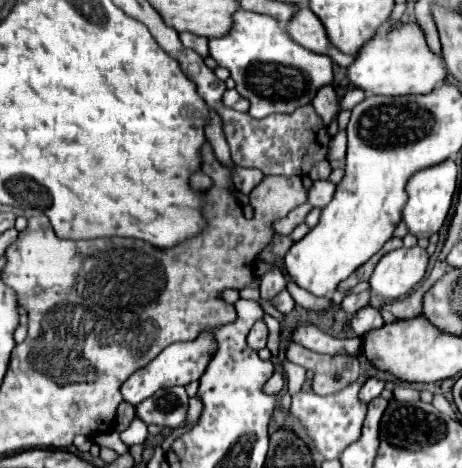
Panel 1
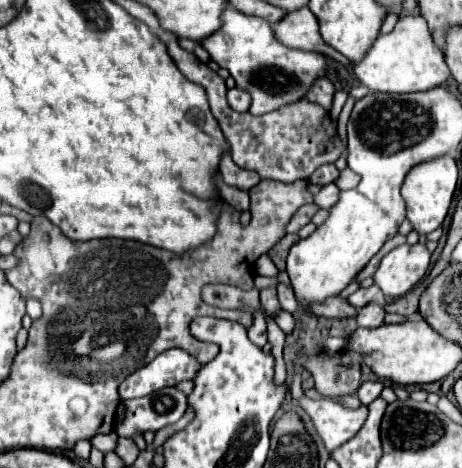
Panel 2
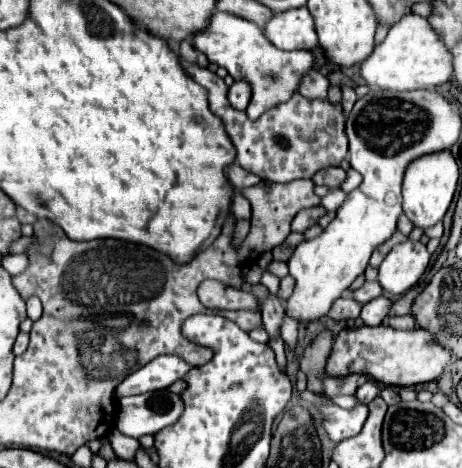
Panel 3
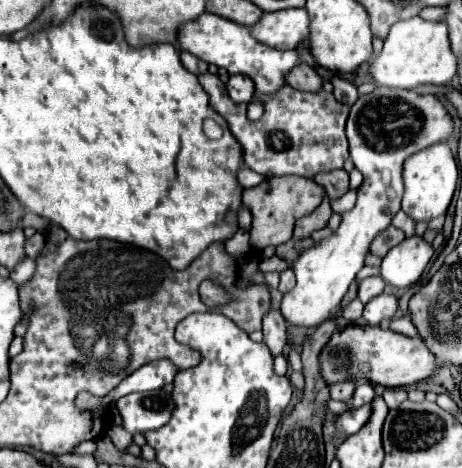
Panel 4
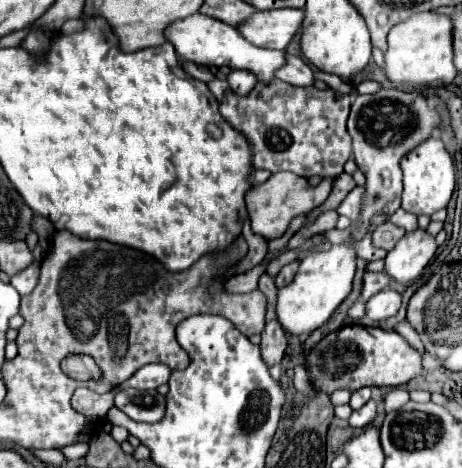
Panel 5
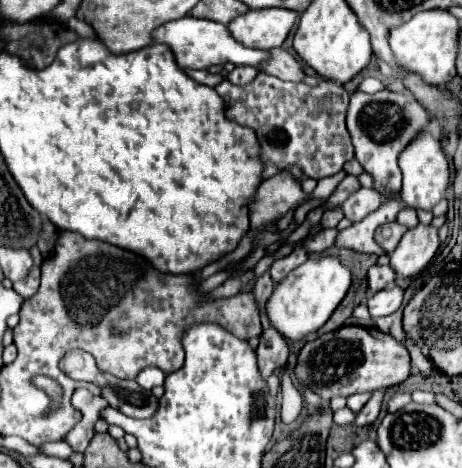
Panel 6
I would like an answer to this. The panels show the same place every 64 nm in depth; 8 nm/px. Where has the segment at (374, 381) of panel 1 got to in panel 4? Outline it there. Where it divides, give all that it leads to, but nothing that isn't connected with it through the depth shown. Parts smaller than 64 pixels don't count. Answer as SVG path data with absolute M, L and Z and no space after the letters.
M362 382L356 386L356 392L352 396L352 408L360 408L362 404L368 404L372 402L372 398L376 396L374 392L374 386L370 382Z

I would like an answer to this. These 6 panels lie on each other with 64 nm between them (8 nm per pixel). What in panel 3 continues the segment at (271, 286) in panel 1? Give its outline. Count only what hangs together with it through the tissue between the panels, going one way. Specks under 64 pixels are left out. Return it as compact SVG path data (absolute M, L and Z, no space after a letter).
M270 294L268 300L264 300L264 308L262 308L262 326L266 328L270 340L280 338L282 320L284 320L284 306L278 300L278 296Z

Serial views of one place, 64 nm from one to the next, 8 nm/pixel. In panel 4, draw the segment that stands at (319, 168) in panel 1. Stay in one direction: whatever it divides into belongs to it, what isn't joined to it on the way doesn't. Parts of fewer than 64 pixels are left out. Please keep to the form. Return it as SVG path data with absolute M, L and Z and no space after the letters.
M346 170L322 172L322 174L316 174L314 180L326 188L330 202L338 200L340 196L344 196L350 190L350 180L348 180L348 172Z

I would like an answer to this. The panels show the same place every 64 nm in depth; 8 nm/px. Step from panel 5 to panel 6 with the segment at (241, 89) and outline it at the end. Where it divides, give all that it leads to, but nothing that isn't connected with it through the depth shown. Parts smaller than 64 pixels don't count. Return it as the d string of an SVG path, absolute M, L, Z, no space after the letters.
M236 66L230 74L228 74L228 80L232 84L248 84L256 78L258 70L254 66Z

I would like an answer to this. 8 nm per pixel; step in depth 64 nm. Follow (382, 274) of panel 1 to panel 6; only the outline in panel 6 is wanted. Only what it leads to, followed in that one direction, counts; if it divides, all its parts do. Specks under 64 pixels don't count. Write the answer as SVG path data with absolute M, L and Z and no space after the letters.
M418 224L404 234L398 248L390 254L390 266L396 270L398 276L414 278L426 268L438 246L438 228L434 228L432 224Z

